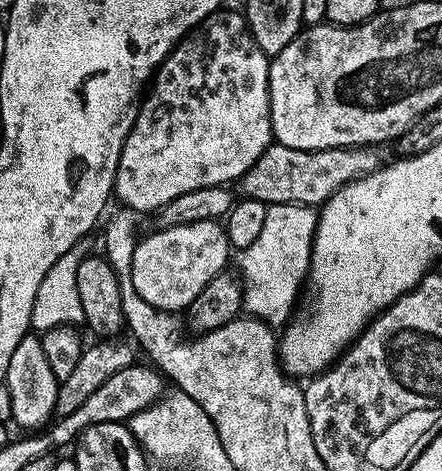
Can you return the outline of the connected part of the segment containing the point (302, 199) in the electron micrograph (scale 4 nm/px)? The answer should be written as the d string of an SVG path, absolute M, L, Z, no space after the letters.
M270 143L268 150L241 175L240 195L246 200L271 204L308 204L320 206L352 180L363 178L382 167L382 149L377 146L328 148L318 152L295 150L291 146Z

